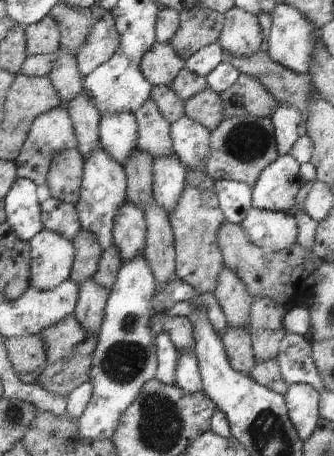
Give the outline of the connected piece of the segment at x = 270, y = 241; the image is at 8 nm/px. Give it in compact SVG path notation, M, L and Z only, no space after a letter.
M251 207L240 224L249 241L267 253L287 250L297 239L297 222L291 213Z

